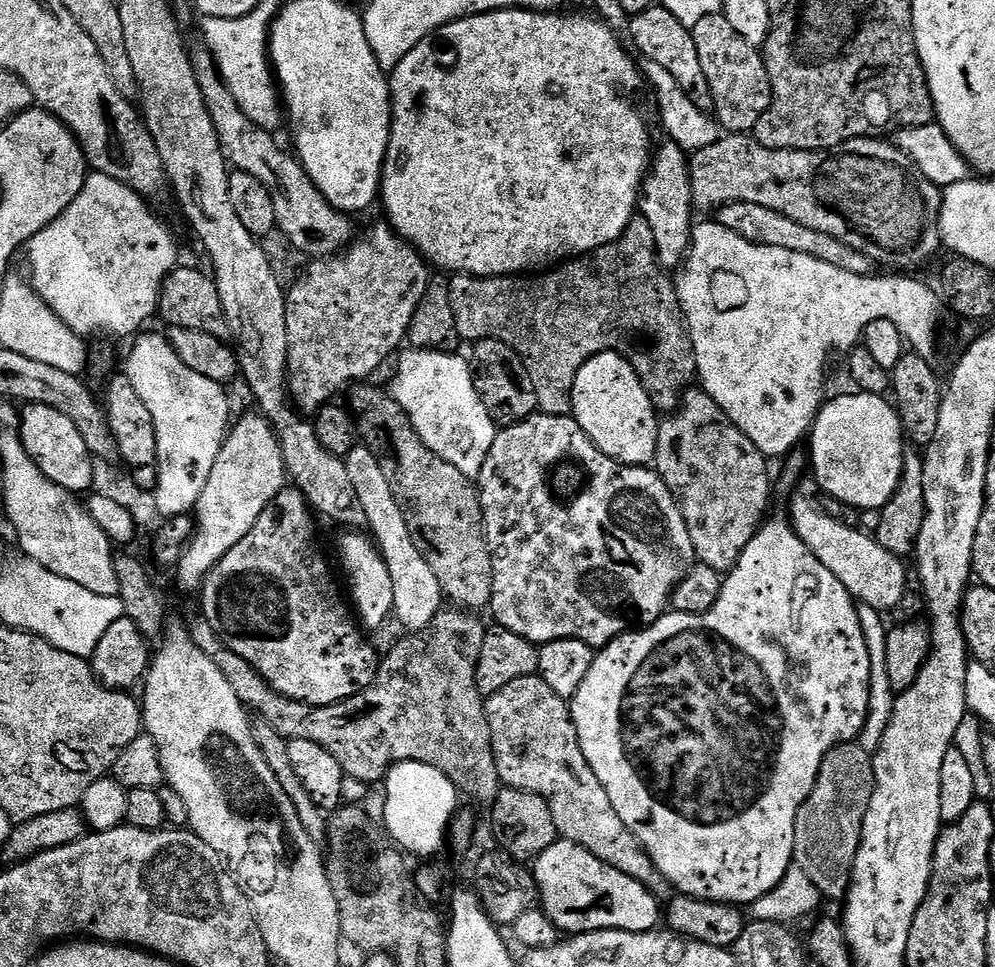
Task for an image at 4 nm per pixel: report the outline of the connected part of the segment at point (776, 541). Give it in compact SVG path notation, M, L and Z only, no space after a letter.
M768 518L761 523L750 546L742 550L735 568L724 576L722 594L710 611L706 614L669 611L653 624L629 630L597 651L586 682L578 686L578 694L570 701L582 754L586 754L590 770L594 770L606 794L610 794L618 818L626 822L630 834L638 838L654 862L657 873L665 876L679 895L747 906L770 894L782 882L786 870L793 867L794 822L798 810L806 802L826 754L836 745L851 744L859 737L870 706L870 650L866 650L866 638L862 638L857 609L846 586L814 558L806 542L796 536L791 523L787 519Z

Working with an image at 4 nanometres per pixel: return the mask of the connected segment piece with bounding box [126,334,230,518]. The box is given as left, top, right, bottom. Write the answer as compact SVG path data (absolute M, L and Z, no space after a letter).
M167 335L135 337L136 345L128 356L126 375L130 382L134 382L134 390L142 397L142 402L150 410L154 418L154 430L158 434L158 467L160 477L154 489L156 495L156 508L161 512L161 517L187 516L193 511L202 498L202 490L206 490L206 478L210 478L210 470L214 470L214 462L224 445L224 438L230 431L228 420L228 396L225 385L210 382L210 378L202 378L195 370L190 370L182 358L172 349L172 343Z

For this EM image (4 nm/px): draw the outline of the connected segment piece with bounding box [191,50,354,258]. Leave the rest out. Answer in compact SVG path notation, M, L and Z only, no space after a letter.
M201 50L191 53L192 65L198 78L198 86L202 86L202 98L206 98L210 118L214 122L214 130L218 134L220 144L224 147L225 157L230 161L231 167L237 172L249 172L270 190L274 198L274 218L279 235L284 235L294 247L300 252L305 252L305 257L319 258L322 256L334 256L338 252L344 251L349 244L353 243L352 224L347 215L338 211L326 197L316 189L314 182L306 174L306 170L300 165L299 159L291 151L280 148L280 144L275 140L273 133L267 128L260 128L246 114L242 114L240 107L234 102L234 94L226 86L226 82L220 76L220 71L216 69L216 62L212 59L211 52Z

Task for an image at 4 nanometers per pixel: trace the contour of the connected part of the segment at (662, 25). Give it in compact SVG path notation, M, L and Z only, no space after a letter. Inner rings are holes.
M659 6L639 12L627 22L628 32L636 43L635 51L640 51L644 60L658 62L658 66L663 66L674 77L674 82L682 86L682 94L686 94L686 98L690 98L690 102L694 102L698 110L711 113L715 109L714 94L710 94L710 82L706 82L706 73L703 72L702 62L698 59L692 29L682 26L682 22L678 22L678 18L670 14L670 10Z

